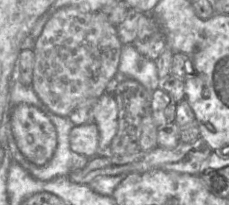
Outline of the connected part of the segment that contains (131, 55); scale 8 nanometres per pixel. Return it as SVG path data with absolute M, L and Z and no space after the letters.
M123 44L117 73L108 85L108 93L113 95L116 86L124 80L133 79L150 92L161 87L155 61L141 55L132 44Z

